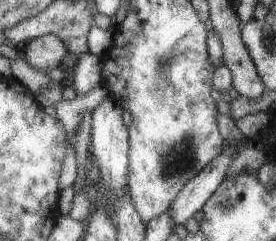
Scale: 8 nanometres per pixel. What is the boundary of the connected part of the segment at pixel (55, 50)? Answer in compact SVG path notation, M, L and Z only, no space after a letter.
M54 34L41 35L22 46L27 63L40 71L53 71L60 68L66 59L66 44Z

